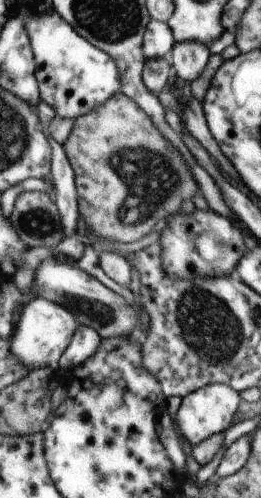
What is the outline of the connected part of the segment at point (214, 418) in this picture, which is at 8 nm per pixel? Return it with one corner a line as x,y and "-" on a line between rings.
221,383
205,385
181,399
175,413
174,425
183,439
195,446
206,438
213,437
217,432
225,431
231,424
231,416
238,410
237,404
240,404
239,394
230,386

